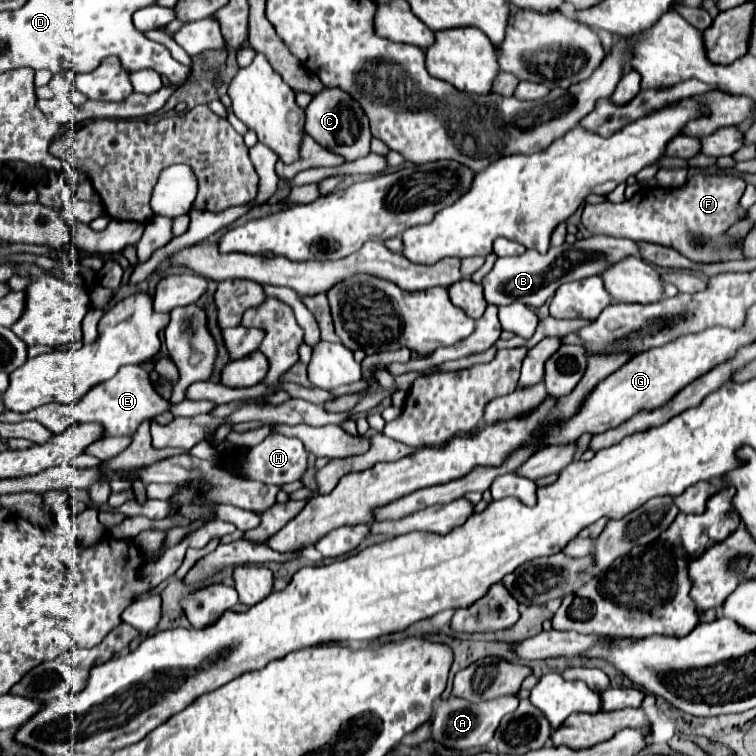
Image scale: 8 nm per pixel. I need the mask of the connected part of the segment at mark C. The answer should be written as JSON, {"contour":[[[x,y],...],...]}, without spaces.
{"contour":[[[324,88],[312,98],[310,106],[306,108],[306,134],[312,136],[322,148],[340,154],[346,162],[352,162],[370,152],[372,134],[366,114],[360,112],[360,106],[356,106],[348,94],[336,88]]]}

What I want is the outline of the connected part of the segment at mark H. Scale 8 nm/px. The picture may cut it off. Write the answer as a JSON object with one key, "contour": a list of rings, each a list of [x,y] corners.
{"contour":[[[268,436],[240,456],[238,464],[250,480],[282,486],[300,480],[308,466],[308,454],[298,438]]]}

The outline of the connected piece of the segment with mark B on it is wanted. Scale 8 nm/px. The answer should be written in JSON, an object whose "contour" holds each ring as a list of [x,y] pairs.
{"contour":[[[592,236],[584,240],[584,248],[580,250],[580,240],[574,244],[562,244],[562,246],[550,246],[546,254],[538,254],[536,250],[528,250],[522,256],[510,256],[510,258],[498,258],[494,268],[482,278],[484,296],[488,304],[494,306],[508,306],[512,302],[522,302],[526,306],[542,306],[548,298],[554,296],[554,292],[566,284],[580,278],[596,276],[604,272],[608,266],[620,262],[626,256],[638,256],[636,242],[628,238],[612,238],[612,236]]]}

